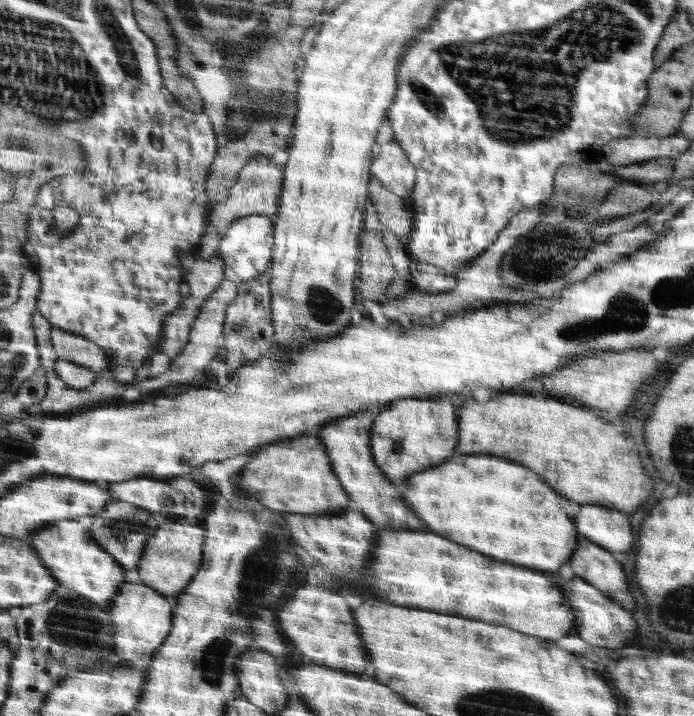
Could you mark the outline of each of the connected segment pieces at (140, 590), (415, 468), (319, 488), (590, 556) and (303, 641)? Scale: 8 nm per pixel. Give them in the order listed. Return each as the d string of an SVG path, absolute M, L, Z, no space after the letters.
M125 582L110 603L108 613L113 619L113 647L120 659L148 666L154 652L164 644L173 628L172 606L153 587L141 582Z
M442 395L432 398L405 398L398 399L388 405L383 411L376 412L374 417L374 458L378 458L378 466L382 466L385 477L403 488L405 478L412 473L421 473L423 470L441 465L444 461L456 454L457 446L457 412L450 396Z
M306 434L290 439L276 441L254 449L247 454L247 461L235 478L235 486L245 490L251 500L257 500L269 510L303 515L335 515L349 506L349 495L335 475L325 446L318 435Z
M578 533L569 563L576 577L584 579L598 590L628 593L628 578L622 570L623 564L616 562L610 553L606 552L605 547L592 544L586 536Z
M298 586L277 610L279 630L302 663L314 663L350 673L364 674L369 668L365 646L361 644L354 622L352 607L347 595L338 589L328 590L322 586Z

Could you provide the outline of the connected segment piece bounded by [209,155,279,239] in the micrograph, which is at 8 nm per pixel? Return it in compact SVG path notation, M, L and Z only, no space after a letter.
M259 155L254 158L254 164L249 164L241 170L238 181L229 190L229 197L223 202L218 203L214 209L210 211L209 221L221 239L227 234L228 228L233 225L233 221L240 220L242 217L249 215L268 215L277 212L279 197L278 178L276 169L270 164L266 155Z

